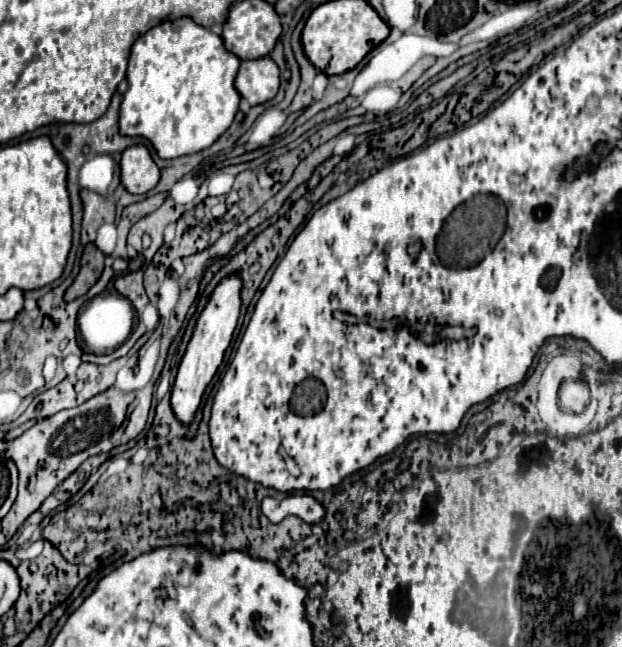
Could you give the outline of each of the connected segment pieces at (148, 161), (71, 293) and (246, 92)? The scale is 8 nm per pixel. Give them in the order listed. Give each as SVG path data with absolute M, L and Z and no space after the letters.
M145 145L127 147L121 153L121 183L129 193L147 193L159 183L161 171Z
M89 243L81 257L81 271L79 271L77 279L73 281L73 285L67 289L65 301L73 301L73 299L85 295L101 277L103 267L105 267L105 253L99 251L93 243Z
M271 57L241 61L235 87L249 101L249 105L261 105L271 101L281 85L279 67Z

